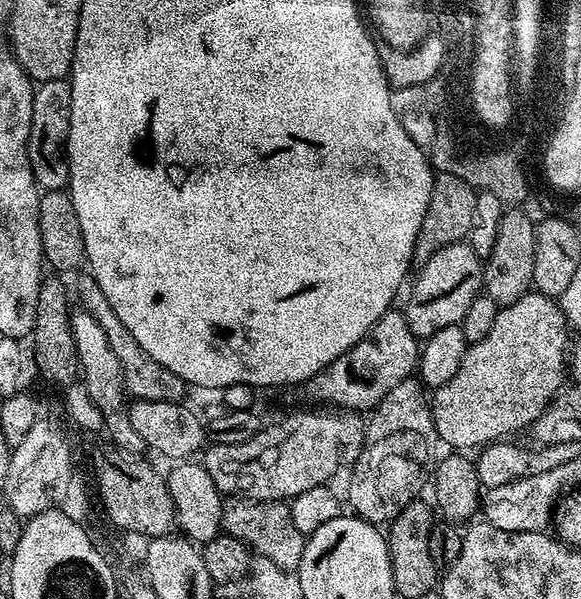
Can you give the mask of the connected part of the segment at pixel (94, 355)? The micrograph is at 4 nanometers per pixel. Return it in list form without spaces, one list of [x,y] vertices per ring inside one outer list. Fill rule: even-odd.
[[[85,311],[75,312],[71,316],[73,323],[73,337],[76,339],[78,364],[82,382],[88,389],[93,403],[100,409],[104,416],[105,432],[110,433],[111,444],[127,456],[141,456],[146,449],[146,444],[137,434],[130,417],[129,400],[123,383],[122,368],[119,360],[108,344],[104,329],[96,323],[90,313]]]

